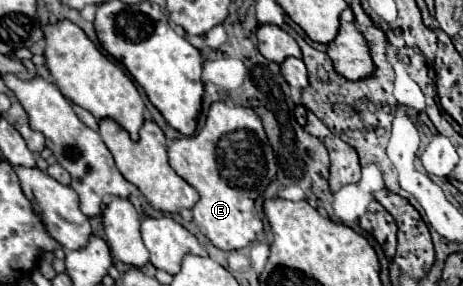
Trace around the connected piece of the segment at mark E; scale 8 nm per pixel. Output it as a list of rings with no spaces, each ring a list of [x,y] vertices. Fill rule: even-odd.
[[[213,103],[203,129],[169,143],[169,165],[199,191],[199,201],[191,209],[193,223],[215,247],[243,249],[259,237],[263,223],[255,215],[255,199],[275,177],[277,163],[263,123],[251,107]]]

